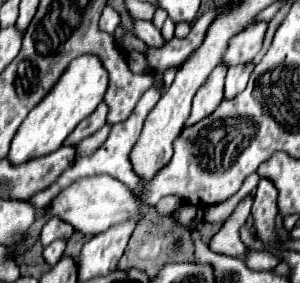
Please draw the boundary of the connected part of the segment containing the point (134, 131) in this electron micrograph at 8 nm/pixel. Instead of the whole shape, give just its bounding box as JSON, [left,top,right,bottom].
[33,86,161,208]

